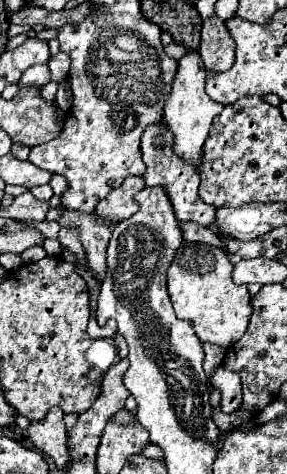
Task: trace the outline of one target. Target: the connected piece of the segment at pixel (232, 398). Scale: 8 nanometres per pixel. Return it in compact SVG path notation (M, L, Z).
M219 365L211 373L211 383L221 393L221 411L223 413L233 413L241 407L243 391L241 391L241 379L235 371L229 371L223 365Z

